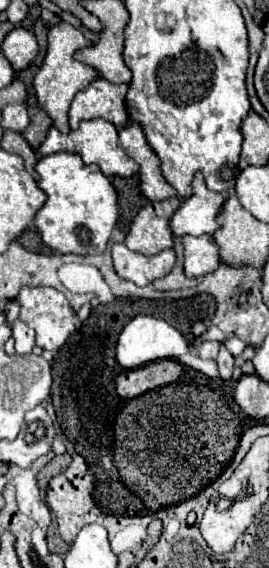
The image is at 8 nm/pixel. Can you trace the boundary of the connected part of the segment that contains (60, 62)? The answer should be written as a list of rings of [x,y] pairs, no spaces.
[[[59,21],[59,23],[47,27],[47,41],[49,41],[49,49],[47,49],[43,65],[39,67],[39,71],[33,79],[33,87],[37,93],[39,107],[53,119],[53,127],[57,127],[61,133],[67,133],[69,131],[67,113],[69,113],[69,105],[71,105],[75,93],[83,91],[93,79],[97,79],[97,71],[93,67],[73,59],[73,53],[77,49],[89,47],[91,41],[87,41],[79,29],[75,29],[73,25],[69,25],[65,21]]]

